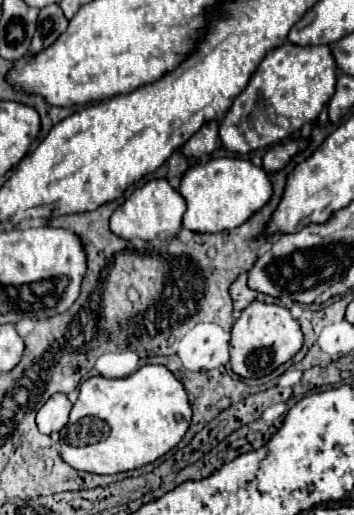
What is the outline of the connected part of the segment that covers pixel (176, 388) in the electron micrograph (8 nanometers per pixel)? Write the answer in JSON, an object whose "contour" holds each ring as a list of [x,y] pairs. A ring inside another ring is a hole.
{"contour":[[[142,365],[128,377],[90,377],[80,385],[80,397],[70,421],[60,431],[62,459],[80,471],[112,475],[154,463],[180,443],[188,431],[192,407],[182,383],[162,365]]]}

